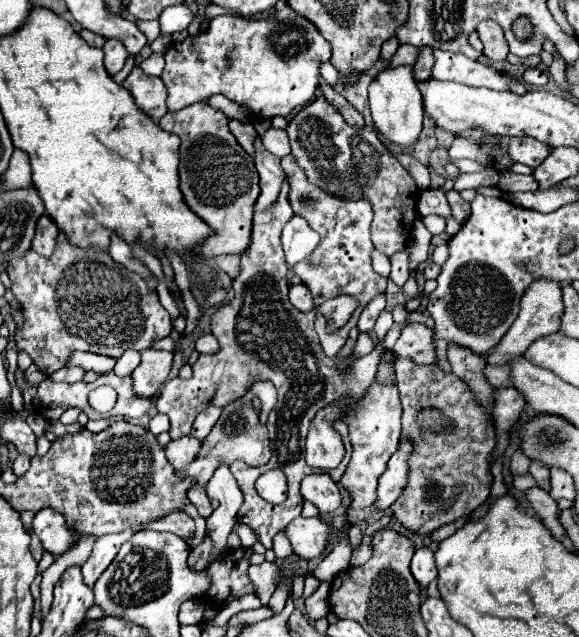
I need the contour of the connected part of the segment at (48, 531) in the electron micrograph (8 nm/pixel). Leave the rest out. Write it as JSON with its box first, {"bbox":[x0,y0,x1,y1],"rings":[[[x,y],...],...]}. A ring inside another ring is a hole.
{"bbox":[33,510,75,558],"rings":[[[55,510],[37,512],[33,520],[33,532],[39,536],[43,548],[55,558],[75,546],[75,536],[71,536],[67,522]]]}

